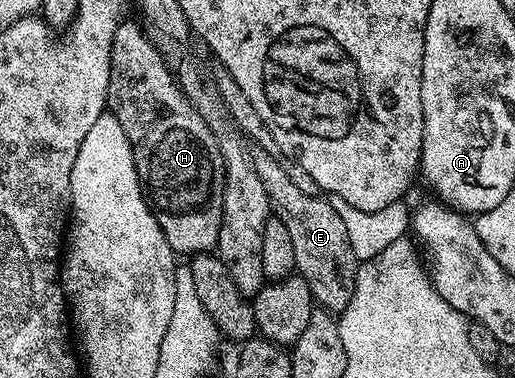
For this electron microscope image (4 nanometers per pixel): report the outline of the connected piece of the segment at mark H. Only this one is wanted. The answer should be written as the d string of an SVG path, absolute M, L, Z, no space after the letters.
M125 19L113 31L107 109L129 139L139 183L171 248L179 255L210 253L219 244L223 218L219 141L211 134L206 116L179 88L172 66L163 62L160 46L135 21Z

